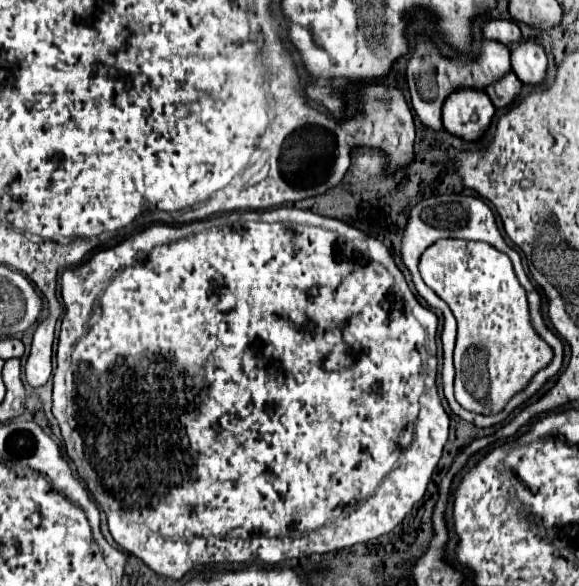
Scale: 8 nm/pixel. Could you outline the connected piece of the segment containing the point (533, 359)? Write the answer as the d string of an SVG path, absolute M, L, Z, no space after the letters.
M439 239L421 255L419 271L427 287L431 287L449 305L457 319L455 399L461 407L481 415L499 413L509 397L513 397L519 389L525 389L527 381L553 357L551 347L531 329L525 289L519 285L509 257L505 253L499 253L489 243Z

